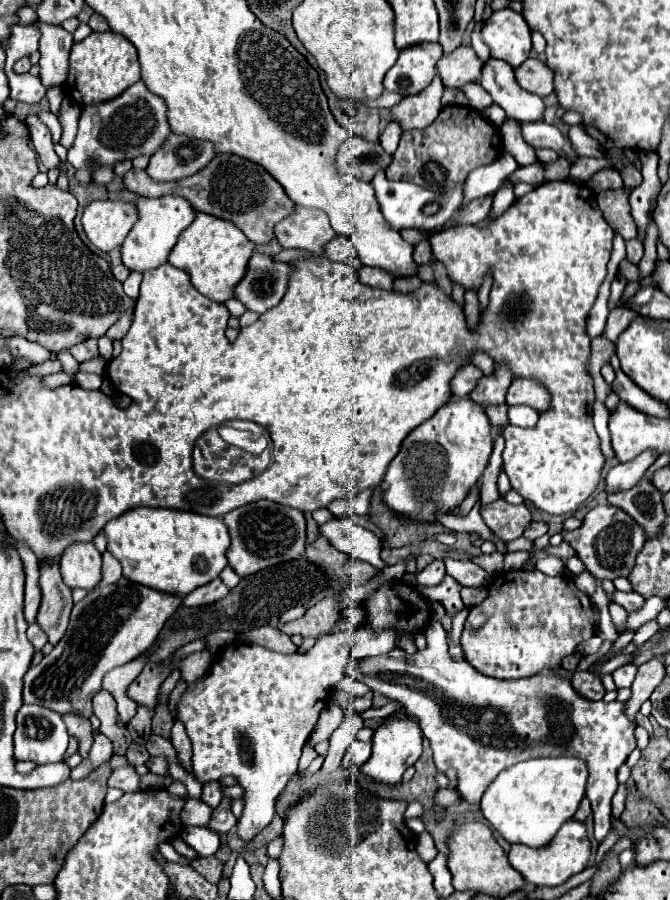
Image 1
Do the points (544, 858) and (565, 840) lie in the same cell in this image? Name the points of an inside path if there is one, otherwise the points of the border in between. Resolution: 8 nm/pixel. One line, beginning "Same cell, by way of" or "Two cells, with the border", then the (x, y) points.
Same cell, by way of (555, 849)

